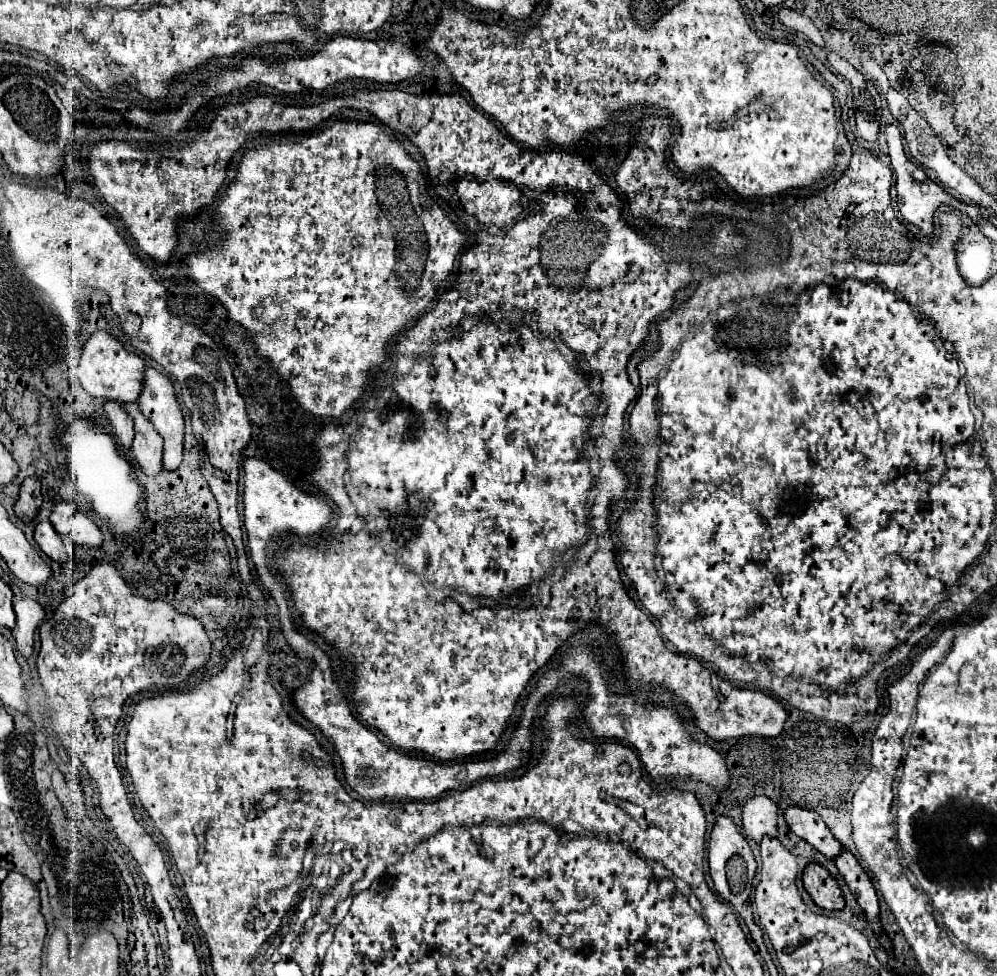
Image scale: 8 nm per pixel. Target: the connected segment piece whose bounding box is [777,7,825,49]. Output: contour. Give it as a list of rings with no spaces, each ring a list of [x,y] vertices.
[[[779,7],[777,17],[779,17],[779,21],[781,21],[787,29],[793,29],[793,31],[803,33],[803,35],[805,35],[807,39],[811,39],[815,45],[819,45],[819,47],[825,49],[825,41],[823,41],[819,29],[813,25],[813,21],[811,21],[809,17],[801,15],[801,13],[797,13],[797,11],[789,9],[789,7]]]

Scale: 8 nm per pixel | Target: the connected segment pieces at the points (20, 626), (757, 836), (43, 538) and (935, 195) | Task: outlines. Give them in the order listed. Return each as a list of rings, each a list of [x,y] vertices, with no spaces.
[[[17,599],[13,603],[15,615],[17,615],[17,623],[11,629],[17,649],[21,651],[23,657],[31,657],[33,653],[33,635],[37,631],[37,627],[43,623],[45,619],[45,611],[43,607],[33,601],[33,599]]]
[[[755,795],[743,803],[743,829],[753,841],[761,841],[763,835],[777,835],[779,807],[765,795]]]
[[[39,521],[35,527],[35,541],[41,551],[53,561],[67,561],[67,551],[61,541],[61,535],[55,531],[51,521]]]
[[[885,125],[885,127],[883,127],[883,133],[885,133],[887,145],[889,145],[891,167],[893,167],[893,173],[897,175],[895,185],[897,185],[899,211],[901,211],[901,215],[903,215],[909,223],[917,225],[923,235],[931,235],[931,219],[933,219],[933,213],[937,211],[937,207],[941,207],[941,205],[949,205],[949,207],[953,207],[953,209],[959,209],[959,211],[967,213],[975,223],[981,221],[979,209],[977,209],[975,205],[967,205],[967,203],[963,203],[963,201],[957,201],[957,199],[955,199],[953,195],[949,195],[941,185],[937,185],[935,181],[931,181],[921,167],[917,167],[915,163],[911,163],[911,161],[907,159],[905,151],[903,151],[903,143],[901,143],[901,133],[899,133],[899,129],[897,129],[895,125]]]

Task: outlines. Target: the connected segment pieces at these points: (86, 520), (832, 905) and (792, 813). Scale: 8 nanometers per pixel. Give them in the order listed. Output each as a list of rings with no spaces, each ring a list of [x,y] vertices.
[[[77,511],[73,517],[69,517],[69,512],[68,512],[68,519],[66,520],[65,523],[65,529],[66,529],[66,535],[71,537],[73,541],[75,541],[75,545],[85,545],[85,547],[99,547],[101,543],[103,543],[103,535],[101,535],[101,531],[99,531],[99,527],[91,521],[91,519],[87,515],[83,515],[81,511]]]
[[[809,863],[803,873],[803,885],[817,907],[827,911],[839,911],[845,907],[845,899],[837,879],[819,863]]]
[[[787,807],[781,811],[789,829],[805,839],[809,845],[813,845],[817,851],[821,851],[827,859],[835,859],[841,851],[841,843],[831,835],[819,813],[807,811],[801,807]]]

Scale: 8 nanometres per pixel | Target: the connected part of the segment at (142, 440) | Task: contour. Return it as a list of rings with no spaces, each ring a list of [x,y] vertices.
[[[121,403],[121,409],[125,409],[133,423],[135,423],[135,439],[133,439],[133,457],[147,475],[157,475],[163,469],[163,439],[154,429],[151,421],[141,413],[139,405]]]

